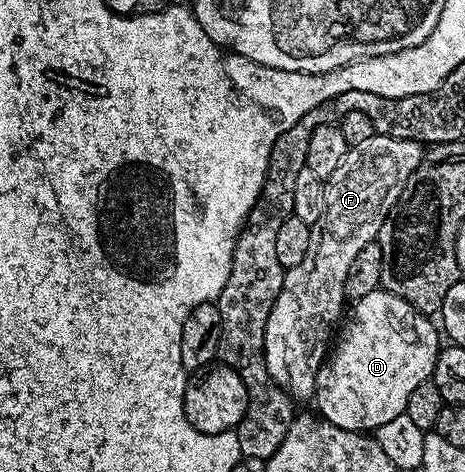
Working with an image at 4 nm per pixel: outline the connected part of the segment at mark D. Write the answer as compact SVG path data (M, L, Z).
M382 289L361 297L354 307L347 328L338 332L317 373L313 403L319 406L318 414L341 429L374 433L385 421L404 414L409 393L430 380L441 350L441 331L413 305Z

